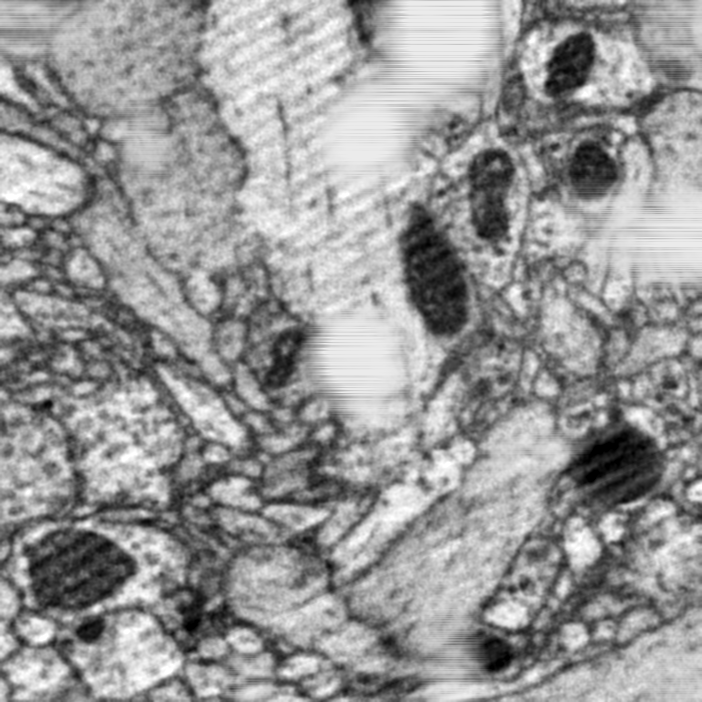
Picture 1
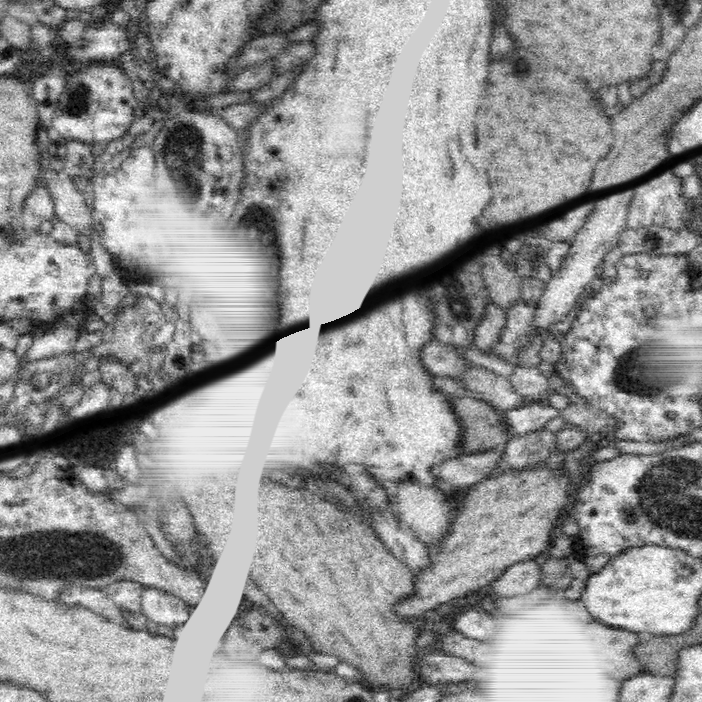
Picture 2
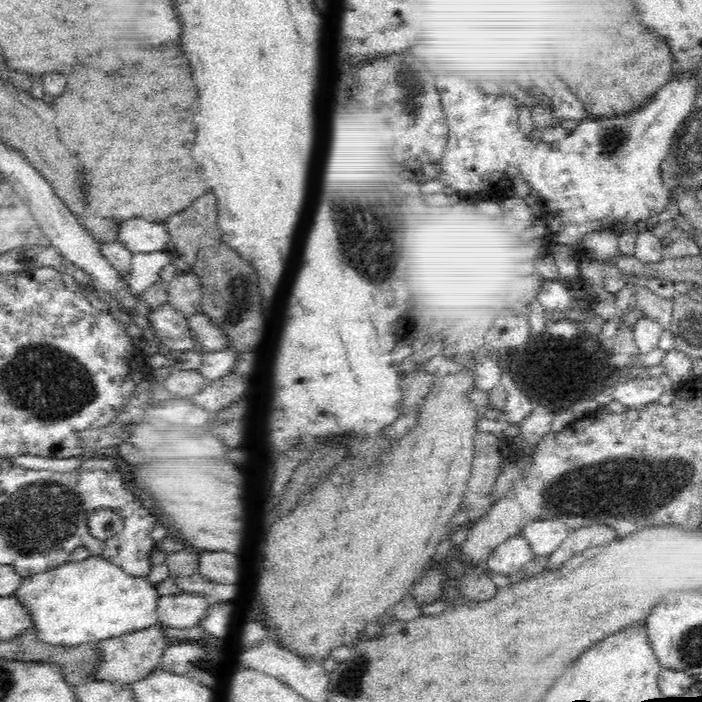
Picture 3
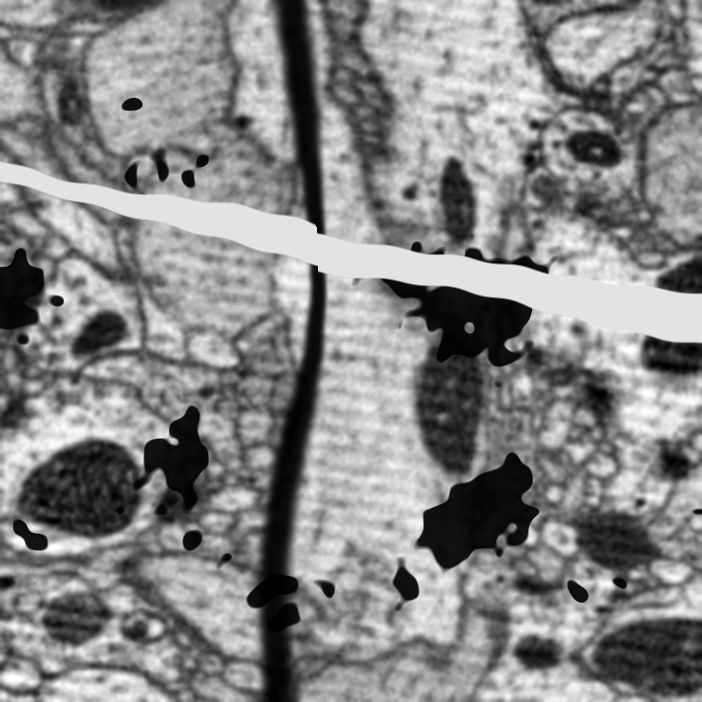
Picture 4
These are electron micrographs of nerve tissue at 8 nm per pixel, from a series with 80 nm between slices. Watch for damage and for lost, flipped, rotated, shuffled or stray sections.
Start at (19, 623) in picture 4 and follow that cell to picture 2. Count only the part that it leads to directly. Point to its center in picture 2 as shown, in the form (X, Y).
(689, 498)

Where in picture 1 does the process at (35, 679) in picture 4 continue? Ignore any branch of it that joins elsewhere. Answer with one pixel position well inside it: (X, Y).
(38, 629)

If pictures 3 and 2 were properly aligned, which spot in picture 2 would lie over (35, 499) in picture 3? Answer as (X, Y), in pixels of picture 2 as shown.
(691, 481)

